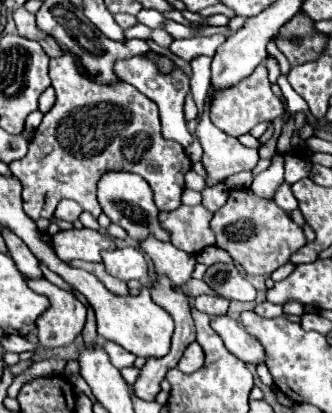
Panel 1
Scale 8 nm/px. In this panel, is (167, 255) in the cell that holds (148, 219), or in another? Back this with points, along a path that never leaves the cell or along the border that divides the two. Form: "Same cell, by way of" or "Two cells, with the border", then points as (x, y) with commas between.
Two cells, with the border (138, 241), (143, 240), (145, 237), (148, 237), (149, 235), (154, 235), (156, 236), (156, 238), (159, 238), (163, 241), (169, 241)

